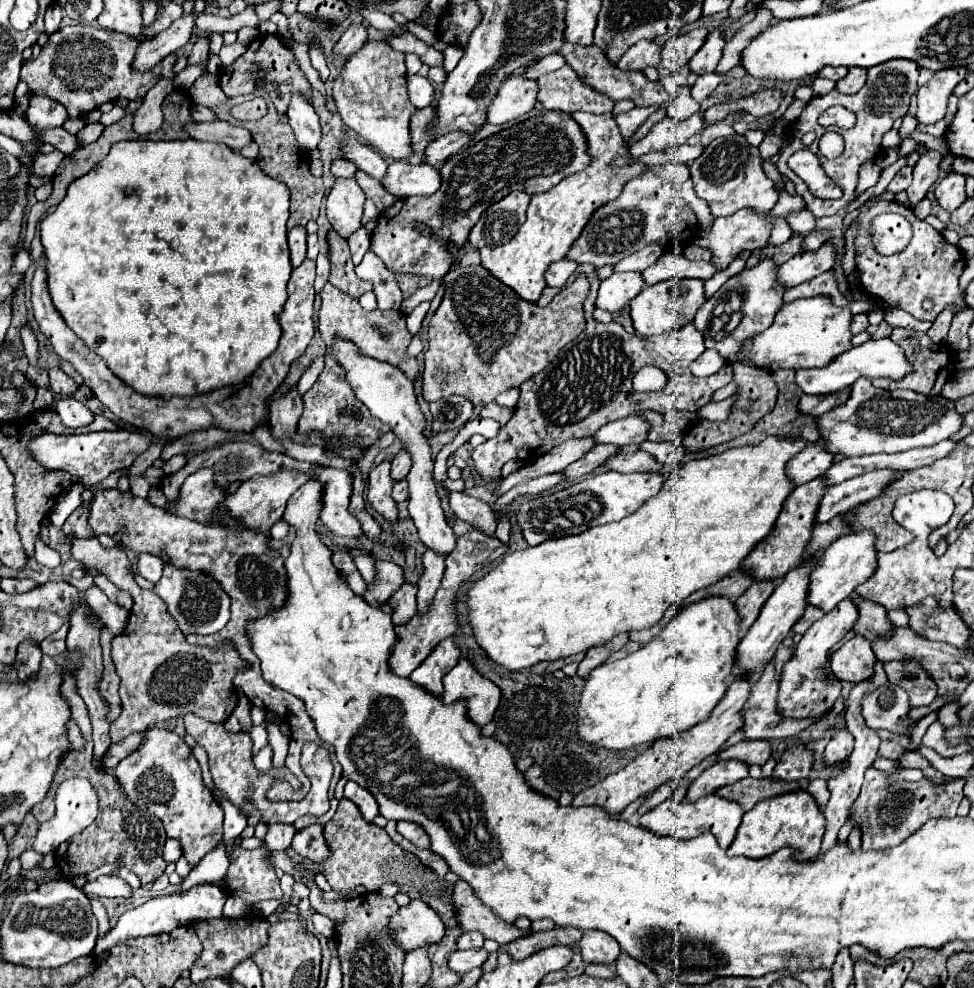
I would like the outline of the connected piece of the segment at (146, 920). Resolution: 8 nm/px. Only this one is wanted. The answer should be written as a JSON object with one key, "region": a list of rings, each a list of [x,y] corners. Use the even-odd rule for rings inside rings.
{"region":[[[195,885],[187,891],[177,891],[165,897],[155,897],[149,899],[147,903],[125,911],[117,925],[103,937],[99,937],[93,955],[97,957],[97,965],[101,965],[101,961],[105,961],[105,957],[109,955],[109,949],[113,949],[113,945],[117,945],[117,941],[127,941],[129,937],[143,937],[143,935],[157,935],[157,933],[167,933],[173,931],[177,925],[187,925],[195,919],[209,919],[209,917],[221,917],[221,909],[225,903],[227,895],[223,893],[221,887],[217,885]]]}

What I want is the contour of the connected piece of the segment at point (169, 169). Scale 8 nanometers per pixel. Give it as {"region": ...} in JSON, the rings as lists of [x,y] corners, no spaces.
{"region":[[[137,139],[137,141],[121,141],[117,145],[113,145],[113,149],[109,151],[109,155],[95,167],[91,169],[87,175],[79,177],[69,189],[65,199],[57,205],[57,209],[53,213],[49,213],[43,221],[41,221],[41,243],[45,249],[45,259],[47,259],[47,289],[49,295],[53,299],[55,309],[59,311],[59,315],[63,317],[63,321],[67,323],[67,327],[81,339],[85,341],[85,345],[89,345],[89,349],[95,349],[95,353],[99,357],[105,359],[105,363],[109,365],[111,373],[117,373],[117,377],[121,377],[121,381],[125,381],[127,385],[131,385],[133,389],[137,389],[137,393],[145,393],[149,397],[195,397],[201,393],[211,393],[213,389],[223,389],[225,385],[237,385],[237,381],[245,381],[245,377],[249,377],[249,373],[253,373],[253,369],[257,369],[257,365],[261,365],[261,361],[273,353],[273,349],[277,349],[277,341],[281,337],[281,325],[277,325],[277,313],[281,313],[283,305],[285,305],[285,297],[287,297],[287,289],[285,285],[289,283],[289,275],[291,275],[291,259],[289,247],[287,247],[287,217],[289,217],[289,189],[285,183],[269,179],[255,161],[245,159],[241,153],[233,153],[227,145],[221,143],[201,143],[195,139],[185,139],[185,141],[147,141],[147,139]]]}

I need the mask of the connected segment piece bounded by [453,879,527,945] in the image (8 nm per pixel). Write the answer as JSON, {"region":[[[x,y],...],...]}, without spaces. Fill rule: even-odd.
{"region":[[[457,881],[455,893],[453,893],[453,907],[457,907],[457,923],[461,925],[461,931],[479,931],[485,939],[495,939],[497,943],[509,943],[517,937],[527,935],[525,931],[519,931],[515,925],[505,925],[497,917],[493,917],[493,911],[483,905],[469,883]]]}

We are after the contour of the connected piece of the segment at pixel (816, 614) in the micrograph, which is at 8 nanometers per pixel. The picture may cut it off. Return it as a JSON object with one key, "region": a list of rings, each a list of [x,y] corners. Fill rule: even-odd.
{"region":[[[809,605],[807,609],[805,609],[805,613],[803,613],[803,617],[793,625],[793,631],[795,633],[799,633],[799,635],[803,635],[817,619],[821,619],[823,617],[823,613],[819,611],[819,609],[813,609],[813,605]]]}

